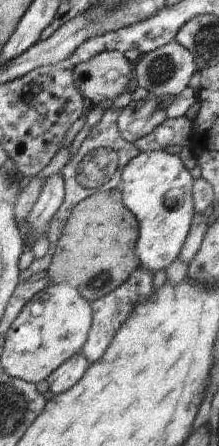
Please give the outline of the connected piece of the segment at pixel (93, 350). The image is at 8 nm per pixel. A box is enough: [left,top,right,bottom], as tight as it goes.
[80,267,166,363]

